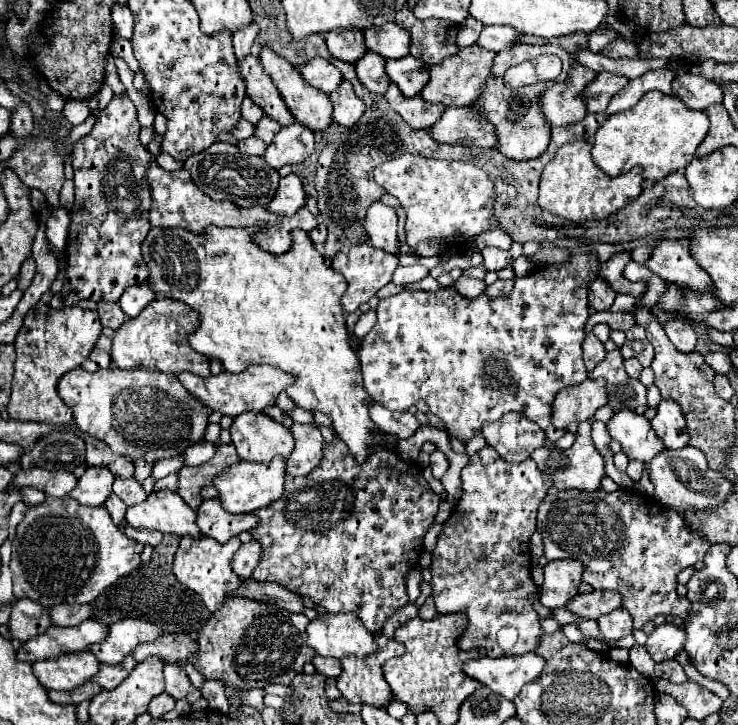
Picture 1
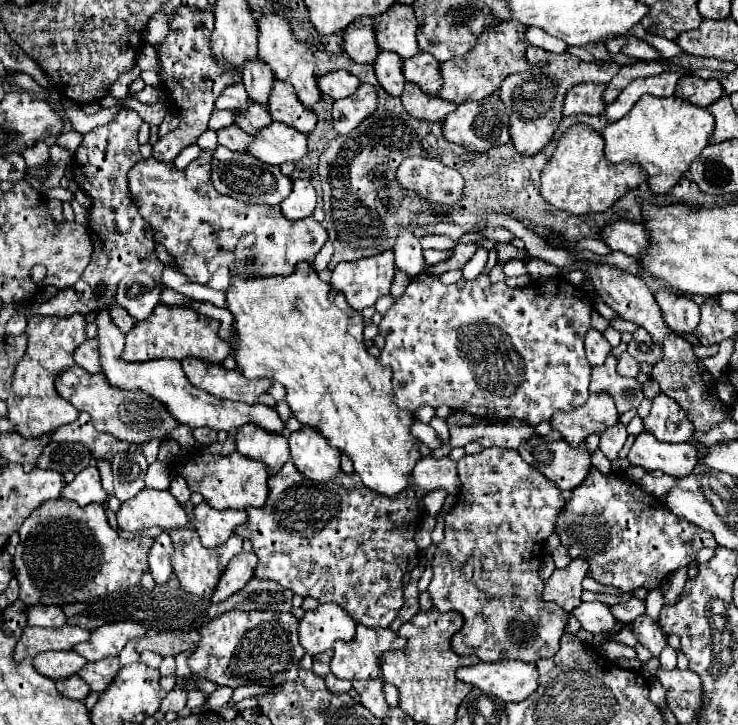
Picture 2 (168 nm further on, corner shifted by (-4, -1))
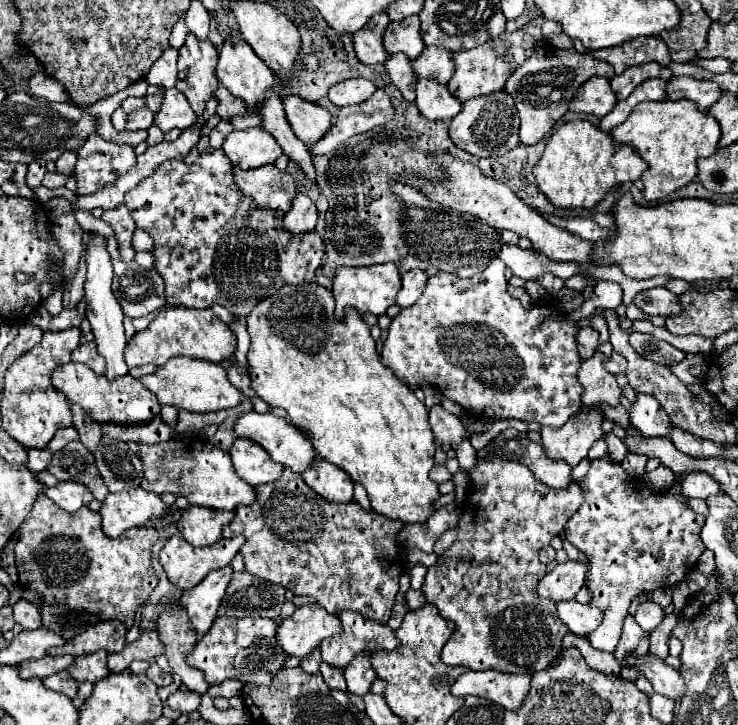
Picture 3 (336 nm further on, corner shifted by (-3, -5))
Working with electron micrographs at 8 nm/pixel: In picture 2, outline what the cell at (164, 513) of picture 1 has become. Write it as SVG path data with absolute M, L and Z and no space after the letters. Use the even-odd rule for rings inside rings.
M145 488L139 496L135 496L129 502L121 504L121 510L117 512L117 524L125 532L137 532L141 528L163 528L163 530L177 530L187 526L189 518L183 510L183 506L177 502L177 498L169 490L149 490Z

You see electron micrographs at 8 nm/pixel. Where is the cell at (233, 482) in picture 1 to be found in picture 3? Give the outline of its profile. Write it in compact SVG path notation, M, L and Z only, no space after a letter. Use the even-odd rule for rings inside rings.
M172 436L164 444L138 444L138 448L144 470L140 488L148 492L172 492L174 496L184 496L190 504L218 510L234 510L238 504L252 504L256 500L254 488L236 476L230 454L212 444L198 442L198 436Z

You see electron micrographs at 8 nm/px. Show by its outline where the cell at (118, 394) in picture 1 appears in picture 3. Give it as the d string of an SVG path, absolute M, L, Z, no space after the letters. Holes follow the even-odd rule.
M66 362L66 364L58 366L52 374L52 384L60 392L64 392L70 402L80 404L88 412L88 416L100 424L106 424L106 422L144 424L150 420L150 418L146 418L148 412L156 410L150 406L156 400L154 394L146 392L138 380L134 380L130 376L120 376L120 378L108 380L106 376L94 374L94 370L90 370L90 366L80 364L80 362Z

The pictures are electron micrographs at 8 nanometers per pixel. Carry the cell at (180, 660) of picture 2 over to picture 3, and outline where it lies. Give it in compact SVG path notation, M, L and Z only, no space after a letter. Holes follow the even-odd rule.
M248 572L232 574L226 594L220 602L220 616L262 616L276 620L284 604L284 590L274 582L256 578Z

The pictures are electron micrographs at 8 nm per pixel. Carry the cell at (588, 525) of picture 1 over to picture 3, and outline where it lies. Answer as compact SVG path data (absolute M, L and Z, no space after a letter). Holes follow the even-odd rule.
M610 454L590 460L590 470L580 480L580 488L584 492L584 504L566 522L562 536L588 556L592 606L604 612L602 622L588 640L596 650L614 652L630 602L638 594L676 586L690 568L696 568L704 552L700 540L704 516L686 504L678 480L668 492L654 492L640 478L630 476Z

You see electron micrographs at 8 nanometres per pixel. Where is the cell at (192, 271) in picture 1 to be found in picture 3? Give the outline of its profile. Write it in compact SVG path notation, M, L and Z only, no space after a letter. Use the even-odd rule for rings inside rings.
M316 282L284 286L248 314L248 334L252 338L248 364L254 392L266 404L286 410L294 426L312 434L316 452L366 488L376 514L404 524L424 524L434 512L432 504L440 498L438 484L428 476L436 454L436 442L428 426L428 410L424 402L382 364L362 316L356 314L354 322L338 320L334 316L332 292Z

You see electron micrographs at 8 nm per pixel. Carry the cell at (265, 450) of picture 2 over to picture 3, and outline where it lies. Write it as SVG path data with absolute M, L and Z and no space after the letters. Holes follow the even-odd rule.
M238 438L228 450L236 474L250 486L268 484L280 478L284 466L270 460L266 450L248 438Z

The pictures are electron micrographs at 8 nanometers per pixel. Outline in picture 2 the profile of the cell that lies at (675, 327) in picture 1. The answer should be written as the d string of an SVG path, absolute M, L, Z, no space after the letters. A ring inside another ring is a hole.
M665 290L655 292L655 300L661 306L663 320L677 334L693 334L699 324L699 306L681 294L671 294Z

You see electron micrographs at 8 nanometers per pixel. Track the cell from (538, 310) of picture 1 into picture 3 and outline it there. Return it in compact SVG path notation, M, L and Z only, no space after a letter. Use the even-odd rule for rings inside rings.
M494 258L486 270L468 280L450 272L438 272L428 278L420 300L400 310L400 314L390 322L388 338L382 348L382 362L410 388L422 386L422 382L436 386L446 398L458 402L478 420L516 418L558 428L572 414L576 414L582 404L582 384L578 384L576 378L582 362L576 348L576 332L580 328L576 322L590 316L598 306L616 310L620 304L622 286L613 281L600 280L594 286L592 296L576 312L564 312L556 304L534 304L532 310L526 310L506 292L504 262Z

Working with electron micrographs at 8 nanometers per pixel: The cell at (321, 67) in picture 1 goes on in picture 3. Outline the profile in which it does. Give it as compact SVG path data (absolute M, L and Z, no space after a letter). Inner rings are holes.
M350 78L346 82L340 82L336 86L330 88L328 98L332 104L336 104L338 108L348 106L348 104L360 104L366 98L370 98L376 90L376 84L372 80L366 78Z

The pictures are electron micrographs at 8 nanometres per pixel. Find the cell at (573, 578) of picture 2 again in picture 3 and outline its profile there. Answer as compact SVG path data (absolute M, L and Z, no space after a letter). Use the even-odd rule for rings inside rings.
M566 560L558 564L552 572L546 572L546 576L538 582L538 594L552 602L572 600L582 588L586 572L588 566L584 562Z

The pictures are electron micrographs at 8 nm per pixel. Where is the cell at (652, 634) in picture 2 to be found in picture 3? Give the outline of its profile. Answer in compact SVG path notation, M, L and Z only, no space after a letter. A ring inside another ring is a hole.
M626 616L624 624L622 624L622 636L620 636L620 642L618 642L616 652L614 652L616 659L623 662L626 654L630 654L632 650L636 650L640 638L642 638L642 628L634 622L632 616Z

